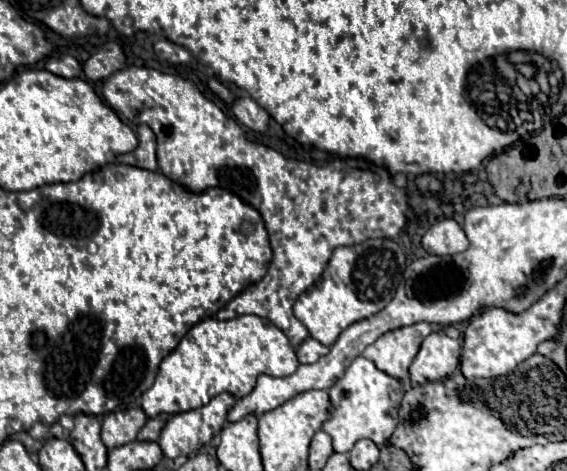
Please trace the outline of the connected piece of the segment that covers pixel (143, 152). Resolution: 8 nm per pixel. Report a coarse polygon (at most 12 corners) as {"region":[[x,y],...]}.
{"region":[[147,124],[137,126],[139,146],[130,152],[136,165],[157,170],[155,136]]}

